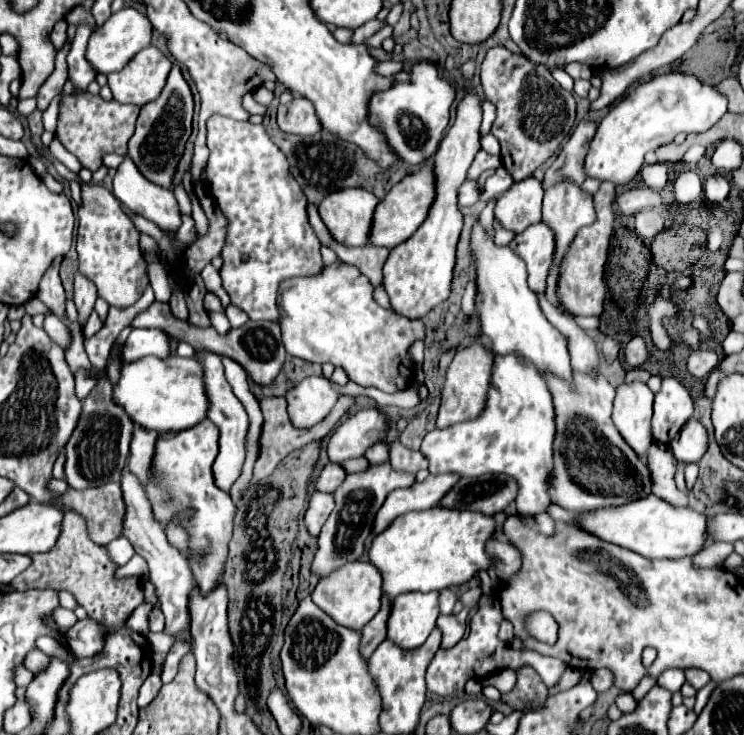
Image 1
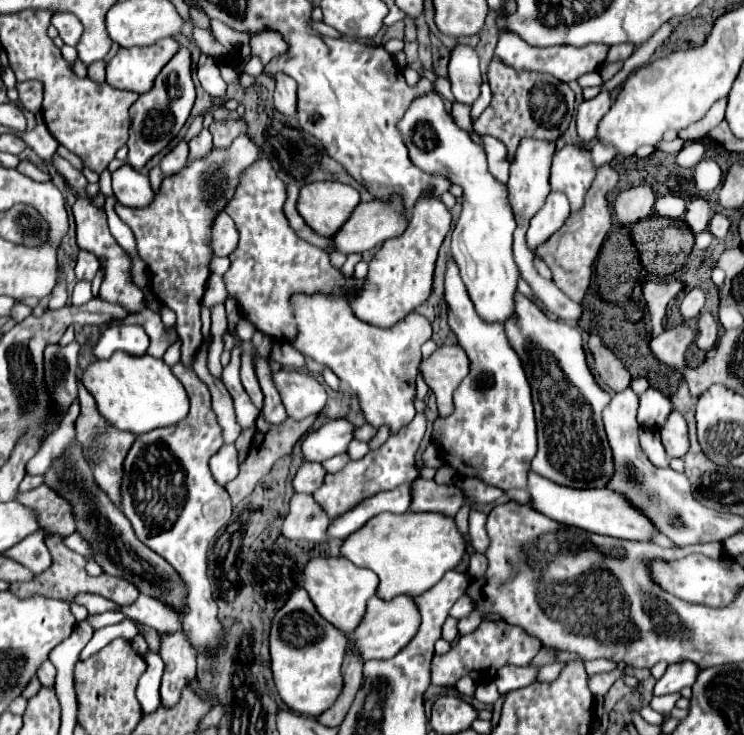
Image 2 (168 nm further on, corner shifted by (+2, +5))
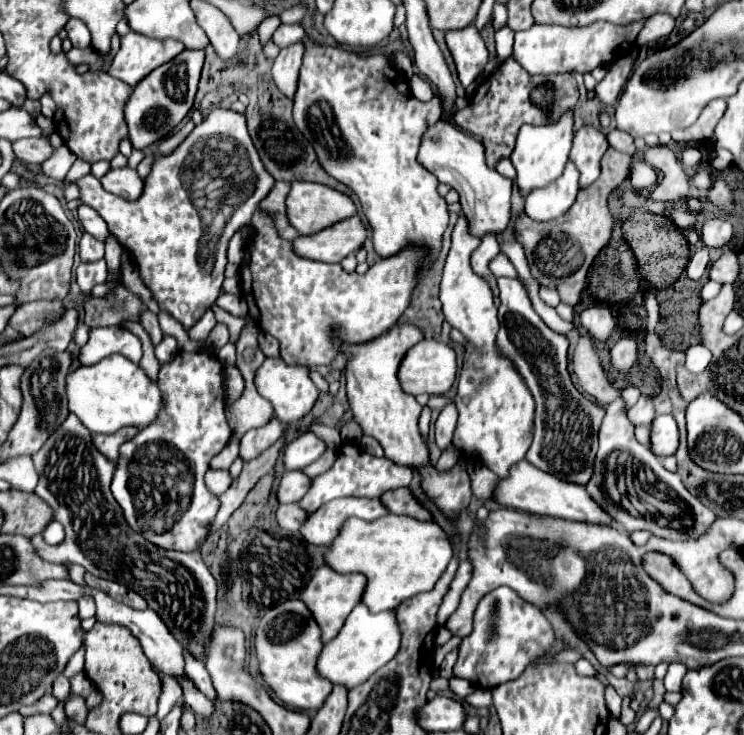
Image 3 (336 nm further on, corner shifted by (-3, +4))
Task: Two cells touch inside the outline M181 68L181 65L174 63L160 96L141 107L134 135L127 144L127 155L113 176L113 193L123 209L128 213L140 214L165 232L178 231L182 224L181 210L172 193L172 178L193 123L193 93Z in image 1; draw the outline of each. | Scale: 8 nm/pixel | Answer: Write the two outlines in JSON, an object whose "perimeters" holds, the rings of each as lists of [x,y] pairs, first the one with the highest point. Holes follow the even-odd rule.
{"perimeters":[[[[174,63],[160,96],[141,107],[134,135],[127,144],[127,156],[133,160],[138,171],[153,184],[168,189],[172,188],[172,178],[193,123],[193,93],[182,75],[181,68],[181,65]]],[[[127,155],[116,169],[115,176],[113,176],[113,187],[114,196],[120,200],[126,212],[140,214],[143,218],[154,222],[158,229],[165,232],[178,231],[180,228],[182,224],[181,210],[172,193],[172,188],[158,186],[147,180]]]]}

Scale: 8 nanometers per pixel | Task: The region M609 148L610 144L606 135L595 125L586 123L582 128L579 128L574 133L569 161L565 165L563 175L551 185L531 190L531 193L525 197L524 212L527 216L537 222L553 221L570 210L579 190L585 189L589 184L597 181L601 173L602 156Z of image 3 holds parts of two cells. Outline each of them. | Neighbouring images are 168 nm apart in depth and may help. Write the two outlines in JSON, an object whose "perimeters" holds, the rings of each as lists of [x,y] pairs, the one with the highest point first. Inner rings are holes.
{"perimeters":[[[[586,123],[574,133],[569,160],[577,167],[580,189],[597,181],[601,173],[602,156],[609,148],[606,135],[595,125]]],[[[567,161],[563,175],[543,188],[531,190],[525,197],[524,212],[537,222],[553,221],[571,209],[580,186],[579,173],[573,161]]]]}

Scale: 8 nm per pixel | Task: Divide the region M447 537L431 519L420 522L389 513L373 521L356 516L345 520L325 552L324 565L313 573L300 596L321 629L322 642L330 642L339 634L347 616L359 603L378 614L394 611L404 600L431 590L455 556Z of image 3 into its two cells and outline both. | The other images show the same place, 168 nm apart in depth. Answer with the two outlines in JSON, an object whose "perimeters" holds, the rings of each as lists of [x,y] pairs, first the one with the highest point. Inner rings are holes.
{"perimeters":[[[[389,513],[373,521],[349,517],[325,552],[324,565],[340,573],[358,573],[367,578],[361,603],[372,614],[394,611],[401,602],[428,592],[455,556],[444,530],[431,519],[420,522],[410,516]]],[[[321,565],[313,573],[307,587],[303,589],[300,599],[312,613],[315,622],[321,629],[322,642],[330,642],[339,634],[349,613],[354,610],[357,604],[361,603],[366,582],[367,578],[363,574],[335,572],[326,565]]]]}

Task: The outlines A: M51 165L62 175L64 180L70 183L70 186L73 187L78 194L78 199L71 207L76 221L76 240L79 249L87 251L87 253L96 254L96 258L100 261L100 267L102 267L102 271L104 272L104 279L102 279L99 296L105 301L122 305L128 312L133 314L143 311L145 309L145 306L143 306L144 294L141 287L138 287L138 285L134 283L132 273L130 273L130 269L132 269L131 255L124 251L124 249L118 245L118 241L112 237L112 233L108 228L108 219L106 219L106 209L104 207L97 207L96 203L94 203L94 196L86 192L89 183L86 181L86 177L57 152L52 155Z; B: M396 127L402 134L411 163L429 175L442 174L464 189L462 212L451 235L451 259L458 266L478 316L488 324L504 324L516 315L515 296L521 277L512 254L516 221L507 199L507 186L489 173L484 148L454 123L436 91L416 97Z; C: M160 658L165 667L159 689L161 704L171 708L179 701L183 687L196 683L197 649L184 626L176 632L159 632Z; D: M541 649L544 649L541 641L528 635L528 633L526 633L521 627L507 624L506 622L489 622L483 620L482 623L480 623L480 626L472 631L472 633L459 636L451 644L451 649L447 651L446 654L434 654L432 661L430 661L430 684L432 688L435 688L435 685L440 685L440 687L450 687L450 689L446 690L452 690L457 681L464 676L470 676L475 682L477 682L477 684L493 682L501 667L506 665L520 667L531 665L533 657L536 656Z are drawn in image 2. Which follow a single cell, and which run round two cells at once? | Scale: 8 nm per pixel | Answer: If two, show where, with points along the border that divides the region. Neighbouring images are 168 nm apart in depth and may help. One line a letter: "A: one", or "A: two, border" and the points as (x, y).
A: one
B: one
C: one
D: one

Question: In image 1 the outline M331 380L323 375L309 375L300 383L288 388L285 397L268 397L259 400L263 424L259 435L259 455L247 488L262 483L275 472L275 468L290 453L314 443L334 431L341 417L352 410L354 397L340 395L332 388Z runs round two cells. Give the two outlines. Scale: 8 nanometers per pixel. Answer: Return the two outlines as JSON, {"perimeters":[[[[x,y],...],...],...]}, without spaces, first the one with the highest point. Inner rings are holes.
{"perimeters":[[[[309,375],[285,394],[289,418],[296,428],[307,429],[324,420],[338,401],[339,393],[323,375]]],[[[340,395],[332,411],[328,413],[328,416],[324,417],[324,420],[310,428],[300,429],[293,426],[289,418],[285,397],[261,398],[261,400],[259,400],[259,406],[263,414],[263,424],[259,435],[259,455],[254,463],[251,479],[249,483],[247,483],[247,488],[262,483],[265,478],[269,478],[271,474],[275,472],[275,468],[278,467],[279,463],[281,463],[283,459],[287,459],[290,453],[301,450],[303,447],[310,445],[310,443],[322,441],[322,438],[334,431],[336,425],[340,423],[341,417],[352,410],[353,402],[354,397]]]]}

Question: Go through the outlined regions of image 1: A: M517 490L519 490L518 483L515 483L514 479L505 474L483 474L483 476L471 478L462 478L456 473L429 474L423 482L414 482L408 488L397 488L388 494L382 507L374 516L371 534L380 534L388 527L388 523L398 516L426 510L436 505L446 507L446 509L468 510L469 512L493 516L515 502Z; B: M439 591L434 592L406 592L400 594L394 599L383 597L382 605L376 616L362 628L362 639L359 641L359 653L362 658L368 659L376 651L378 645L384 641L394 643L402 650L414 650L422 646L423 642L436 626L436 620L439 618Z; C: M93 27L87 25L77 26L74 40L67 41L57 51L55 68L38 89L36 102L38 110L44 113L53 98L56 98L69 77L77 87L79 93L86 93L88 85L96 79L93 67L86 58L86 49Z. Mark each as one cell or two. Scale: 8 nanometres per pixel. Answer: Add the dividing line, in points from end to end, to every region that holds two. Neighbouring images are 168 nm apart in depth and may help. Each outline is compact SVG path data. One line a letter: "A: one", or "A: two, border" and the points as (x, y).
A: two, border (460, 479), (445, 492), (437, 501), (437, 504)
B: two, border (391, 599), (389, 613), (385, 621), (385, 637), (387, 640)
C: two, border (71, 42), (66, 56), (69, 76)

